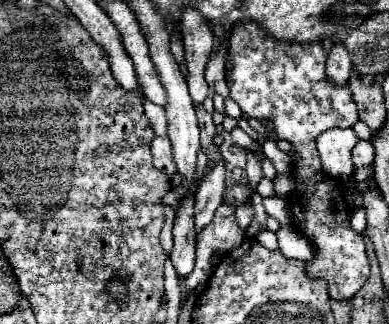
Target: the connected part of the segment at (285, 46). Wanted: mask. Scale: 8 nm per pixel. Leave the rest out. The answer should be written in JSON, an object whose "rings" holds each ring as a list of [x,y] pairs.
{"rings":[[[244,22],[236,24],[232,28],[230,36],[230,72],[226,76],[230,98],[242,108],[242,112],[250,118],[264,120],[268,118],[278,132],[280,140],[288,140],[292,144],[292,160],[294,160],[294,178],[296,178],[296,190],[288,200],[288,208],[292,214],[294,226],[314,244],[314,258],[306,262],[304,272],[310,280],[326,280],[328,284],[328,296],[332,300],[350,300],[356,296],[356,292],[366,284],[370,276],[370,262],[366,256],[364,238],[352,230],[350,226],[350,210],[346,202],[340,196],[340,190],[336,182],[324,174],[320,164],[320,154],[316,150],[316,138],[330,128],[352,128],[358,122],[358,108],[354,104],[354,98],[350,94],[350,88],[332,84],[326,78],[326,52],[320,42],[284,42],[270,36],[260,24],[256,22]]]}

